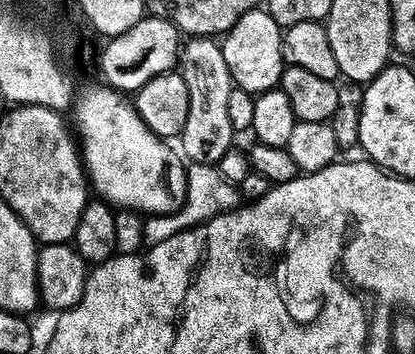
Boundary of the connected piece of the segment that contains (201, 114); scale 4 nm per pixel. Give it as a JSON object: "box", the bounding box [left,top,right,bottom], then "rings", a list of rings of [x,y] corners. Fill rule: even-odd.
{"box":[178,36,234,164],"rings":[[[212,36],[189,37],[180,51],[178,72],[182,80],[186,80],[186,92],[190,92],[190,113],[186,116],[186,128],[178,139],[179,145],[184,145],[183,157],[189,163],[217,164],[234,146],[229,115],[230,92],[234,83],[230,68],[226,68],[226,56],[222,56],[221,43]]]}

